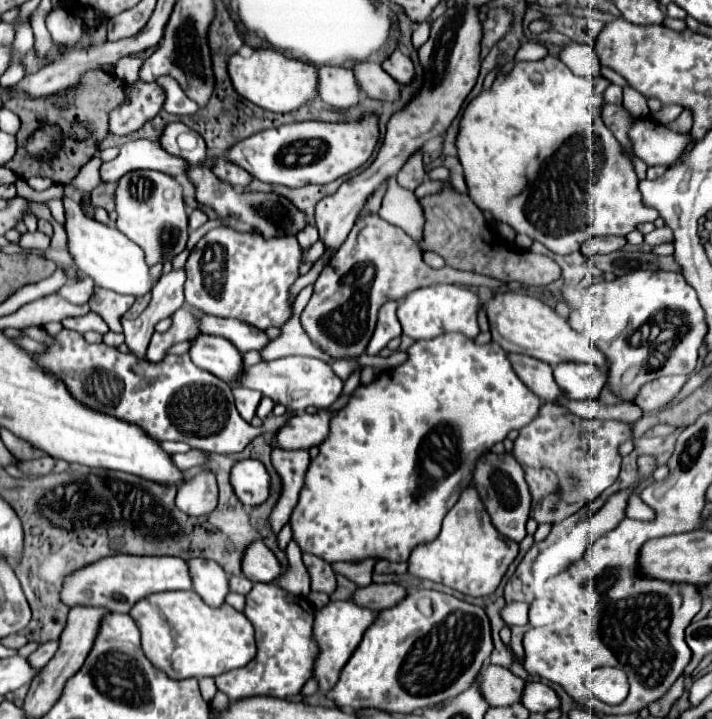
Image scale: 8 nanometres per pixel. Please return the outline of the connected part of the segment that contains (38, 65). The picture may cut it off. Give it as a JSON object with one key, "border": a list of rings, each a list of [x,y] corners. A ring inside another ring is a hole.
{"border":[[[33,47],[33,49],[29,49],[29,51],[21,57],[21,63],[25,65],[27,75],[33,75],[33,73],[37,73],[39,69],[43,69],[45,65],[49,65],[51,61],[49,61],[49,59],[39,57],[39,55],[37,55],[37,51],[35,51],[35,47]]]}

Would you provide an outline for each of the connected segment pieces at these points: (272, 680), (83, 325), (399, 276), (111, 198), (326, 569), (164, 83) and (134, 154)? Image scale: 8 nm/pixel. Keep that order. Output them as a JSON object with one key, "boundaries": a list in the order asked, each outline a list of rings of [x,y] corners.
{"boundaries":[[[[255,583],[247,595],[247,607],[243,611],[253,623],[257,633],[257,655],[239,671],[227,671],[215,677],[217,689],[223,691],[229,701],[241,701],[247,697],[277,697],[287,699],[289,695],[299,695],[307,679],[313,675],[315,659],[319,657],[319,645],[313,639],[313,605],[285,591],[273,583]]],[[[89,311],[87,315],[79,317],[79,319],[65,319],[63,321],[63,327],[67,329],[75,329],[79,333],[85,333],[85,331],[97,331],[97,333],[107,333],[109,327],[107,323],[101,319],[101,315],[95,315],[93,311]]],[[[377,215],[365,217],[355,223],[347,241],[333,255],[329,265],[321,271],[315,281],[315,291],[311,301],[301,313],[301,325],[325,353],[335,359],[341,357],[357,357],[365,351],[375,323],[377,311],[383,303],[403,299],[407,293],[439,283],[463,283],[489,287],[497,291],[501,281],[483,277],[471,271],[459,271],[451,267],[443,267],[439,271],[427,267],[423,263],[423,253],[415,247],[415,241],[399,227],[377,219]]],[[[101,183],[99,187],[95,187],[95,191],[91,191],[89,205],[83,207],[83,213],[93,219],[97,207],[103,207],[105,211],[113,211],[115,209],[115,191],[117,191],[117,183]]],[[[303,553],[303,563],[311,575],[311,589],[331,595],[335,591],[335,573],[331,565],[311,553]]],[[[163,77],[163,79],[157,79],[157,83],[165,89],[167,93],[167,99],[165,99],[165,105],[163,109],[167,113],[173,113],[173,115],[195,115],[199,111],[197,103],[187,99],[187,95],[183,93],[183,89],[175,83],[175,79],[171,77]]],[[[135,139],[127,141],[119,147],[119,155],[101,165],[101,179],[103,181],[117,181],[121,175],[135,171],[135,169],[155,169],[169,175],[183,175],[185,163],[167,153],[159,141],[149,139]]]]}

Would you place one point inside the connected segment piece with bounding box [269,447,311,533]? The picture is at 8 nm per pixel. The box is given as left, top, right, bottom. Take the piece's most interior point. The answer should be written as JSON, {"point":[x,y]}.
{"point":[292,464]}

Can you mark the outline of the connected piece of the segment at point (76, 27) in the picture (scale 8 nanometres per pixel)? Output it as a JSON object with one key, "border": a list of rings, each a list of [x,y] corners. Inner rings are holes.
{"border":[[[53,9],[51,17],[45,19],[51,37],[61,45],[75,45],[81,37],[81,25],[65,9]]]}

